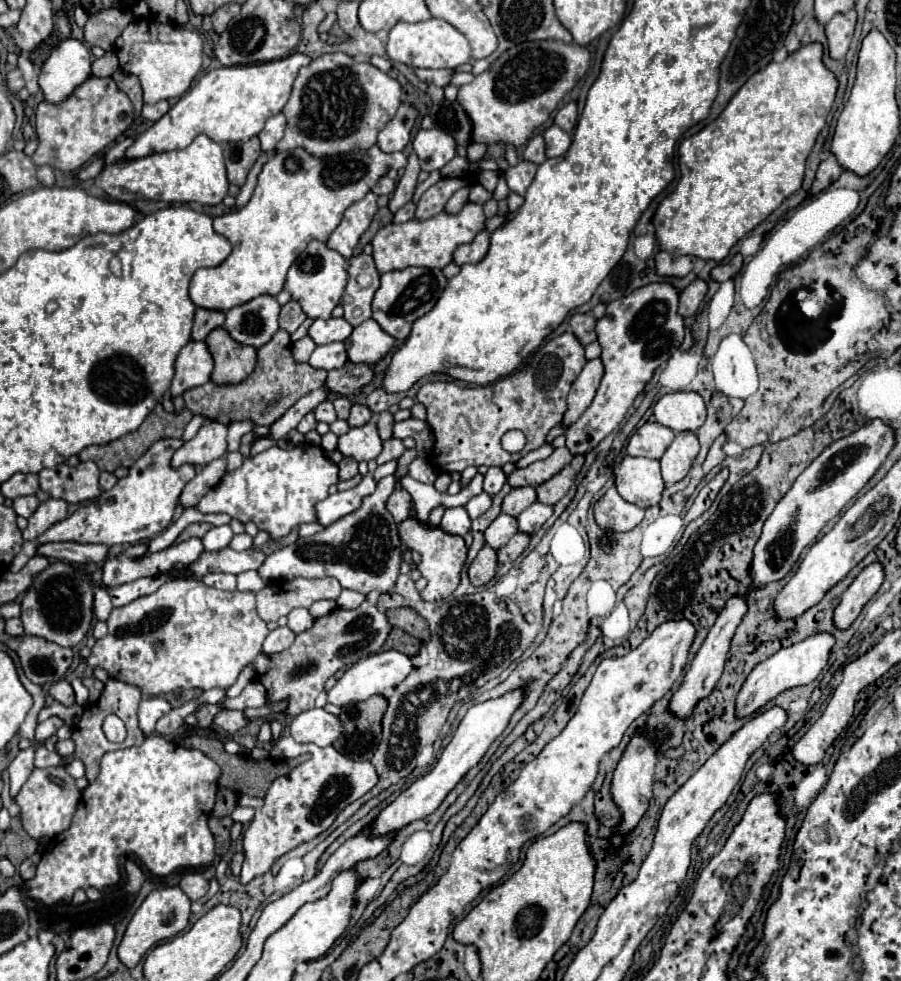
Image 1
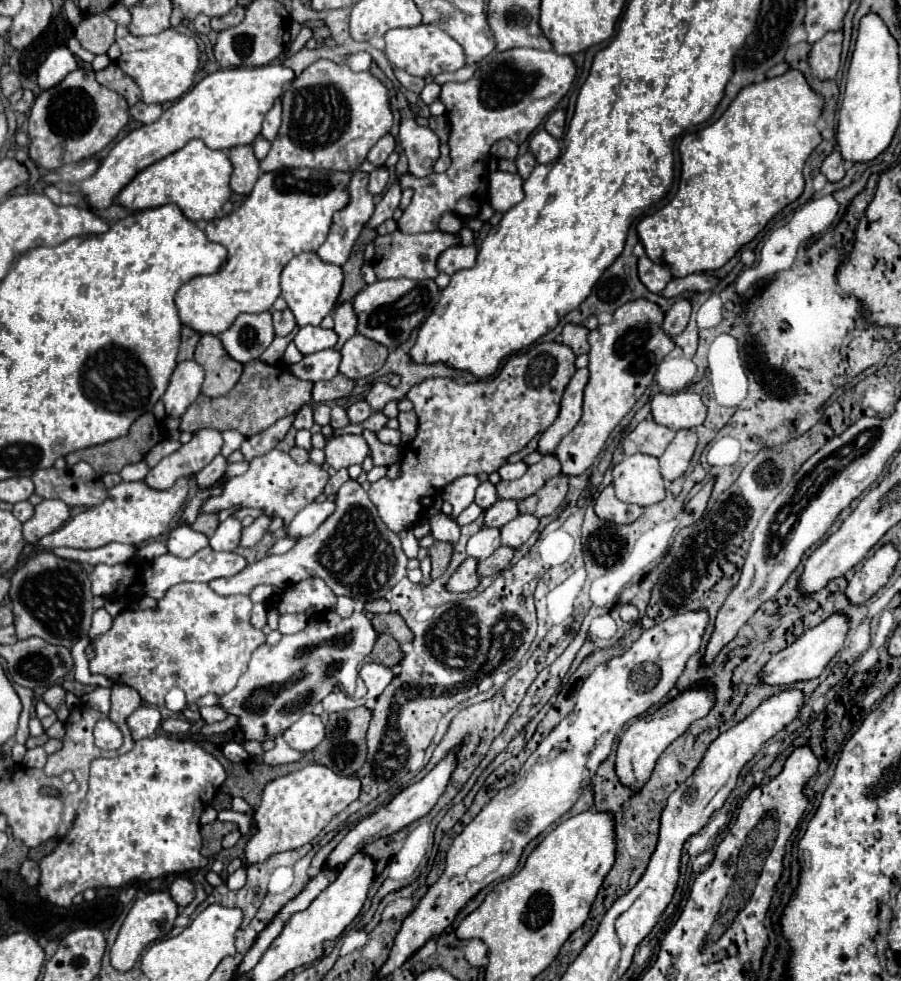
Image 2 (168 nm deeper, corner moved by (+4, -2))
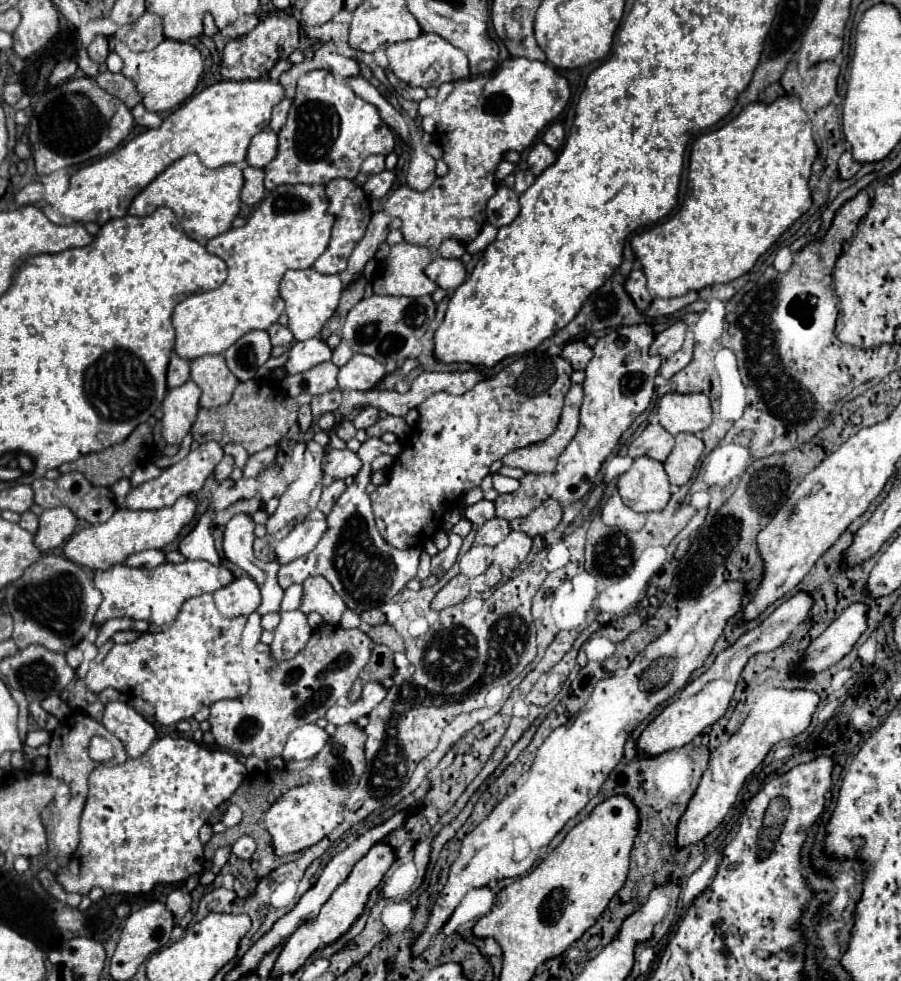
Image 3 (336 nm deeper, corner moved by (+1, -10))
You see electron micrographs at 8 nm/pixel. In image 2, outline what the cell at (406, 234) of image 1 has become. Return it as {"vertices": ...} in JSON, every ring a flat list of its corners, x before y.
{"vertices":[[400,230,378,236,374,240,378,254,374,260,374,272,378,280,388,280,388,278,410,278,410,280,426,280,426,278,436,278,438,268,436,268,436,258,450,246,460,244,460,236,444,234,440,230,434,232,424,232,424,234,404,234]]}

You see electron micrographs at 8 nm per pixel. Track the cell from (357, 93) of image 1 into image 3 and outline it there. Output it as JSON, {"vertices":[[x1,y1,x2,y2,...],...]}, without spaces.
{"vertices":[[313,70,299,78,289,118,279,132,277,156,265,168,265,186,273,190,283,182,329,184,335,178,355,180,367,156,387,156,393,148,395,134,381,120,377,106,353,94,329,70]]}

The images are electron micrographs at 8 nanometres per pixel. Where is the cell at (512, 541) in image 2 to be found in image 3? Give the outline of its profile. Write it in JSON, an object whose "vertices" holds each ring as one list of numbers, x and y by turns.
{"vertices":[[513,530,503,542,495,546,493,562,503,566,503,570,515,570,531,552,533,538,527,534,521,534,519,530]]}

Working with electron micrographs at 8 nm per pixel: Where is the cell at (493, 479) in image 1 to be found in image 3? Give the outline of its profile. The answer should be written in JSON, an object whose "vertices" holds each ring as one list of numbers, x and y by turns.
{"vertices":[[481,500,481,502,473,504,473,506,469,506,469,508,465,510,465,516,467,516,475,526,481,526,481,524,485,524,489,518,495,516,495,502,491,502,491,500]]}

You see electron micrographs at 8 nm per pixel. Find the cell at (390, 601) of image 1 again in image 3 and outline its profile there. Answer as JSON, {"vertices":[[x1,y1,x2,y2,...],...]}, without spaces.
{"vertices":[[373,608,373,610,363,612,361,618,363,618,363,622,367,622,367,624,383,624,383,622,387,622,387,616,385,616,379,608]]}

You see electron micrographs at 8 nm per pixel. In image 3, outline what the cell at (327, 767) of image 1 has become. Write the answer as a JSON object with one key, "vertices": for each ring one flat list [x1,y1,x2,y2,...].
{"vertices":[[313,782,289,788,265,812,265,826,271,834,271,846,277,856,297,854,321,842,341,820,343,820,343,804,329,802,327,796]]}

